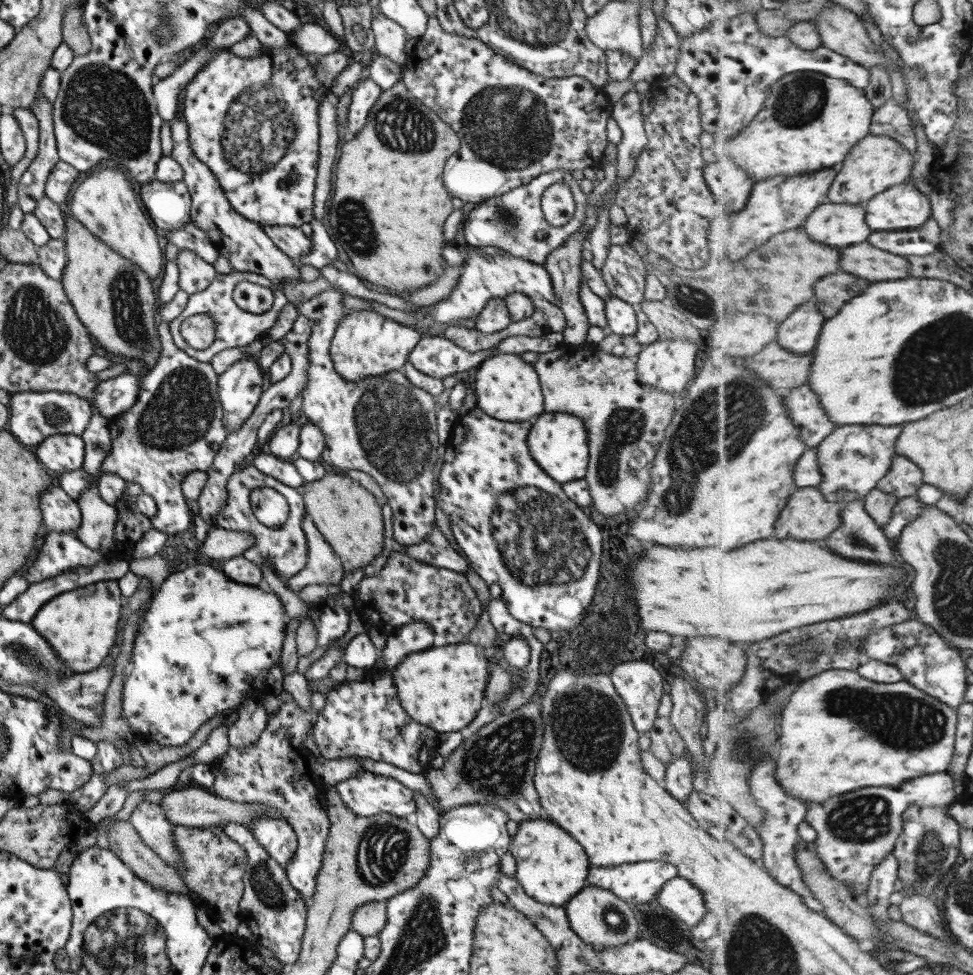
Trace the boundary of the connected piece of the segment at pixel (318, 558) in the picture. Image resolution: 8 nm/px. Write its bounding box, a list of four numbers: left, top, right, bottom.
[285,513,345,593]

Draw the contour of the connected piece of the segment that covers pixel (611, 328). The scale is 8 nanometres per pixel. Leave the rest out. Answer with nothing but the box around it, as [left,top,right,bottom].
[604,296,637,336]

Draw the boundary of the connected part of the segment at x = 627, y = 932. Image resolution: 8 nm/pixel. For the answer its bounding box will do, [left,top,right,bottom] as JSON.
[563,882,638,950]

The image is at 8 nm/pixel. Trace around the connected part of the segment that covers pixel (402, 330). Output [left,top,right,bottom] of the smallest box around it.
[328,311,420,383]

